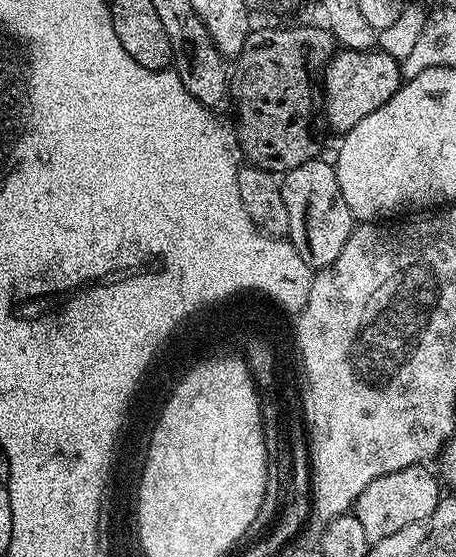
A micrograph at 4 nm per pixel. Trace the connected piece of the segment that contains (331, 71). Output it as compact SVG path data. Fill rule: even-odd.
M379 48L366 51L340 49L333 52L323 66L324 72L324 113L340 135L349 133L370 111L378 111L398 92L402 84L400 61L380 52Z

